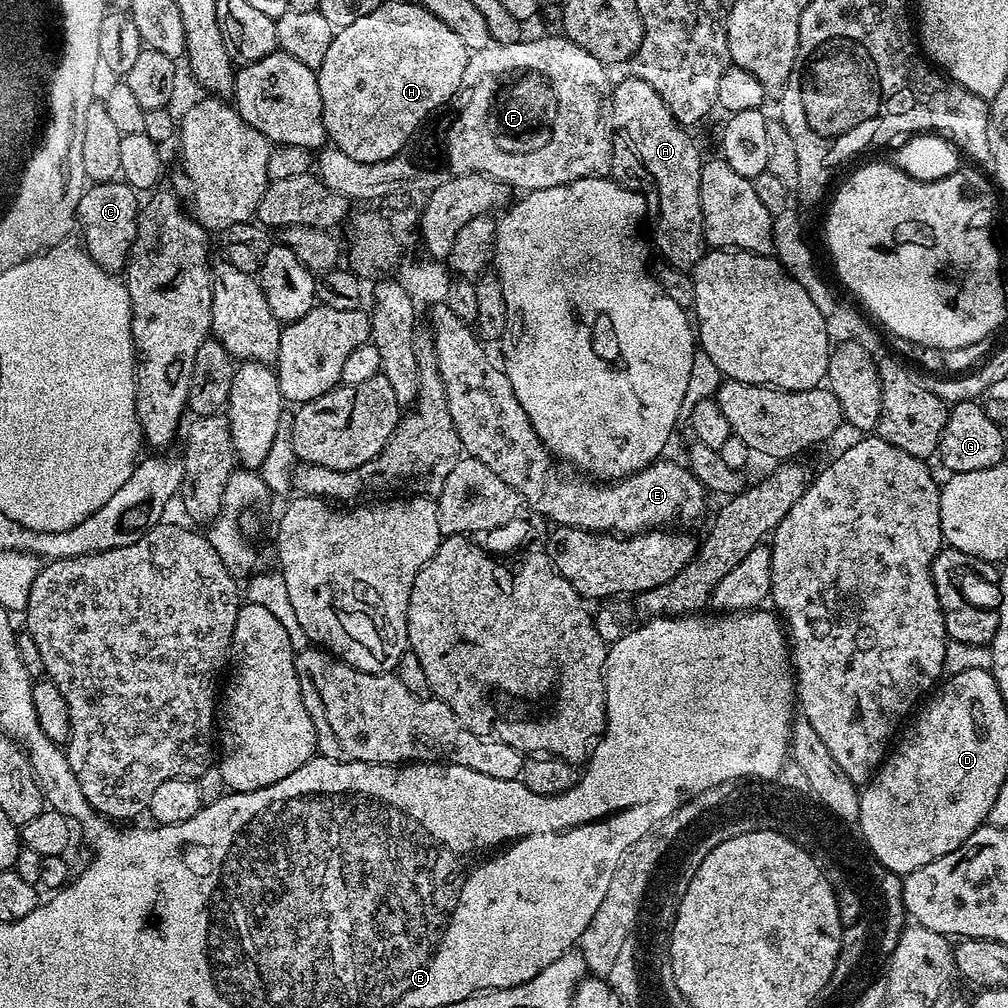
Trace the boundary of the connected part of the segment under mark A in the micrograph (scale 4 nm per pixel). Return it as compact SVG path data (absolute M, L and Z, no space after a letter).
M629 75L627 79L611 89L612 124L619 143L632 148L648 175L644 180L649 188L646 212L657 225L652 240L666 263L676 268L695 269L706 251L700 201L702 155L688 137L689 129L670 114L666 102L637 76Z

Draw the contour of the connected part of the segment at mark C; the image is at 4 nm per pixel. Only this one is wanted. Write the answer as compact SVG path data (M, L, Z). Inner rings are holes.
M115 180L93 183L79 198L76 222L79 229L84 228L82 247L94 263L113 274L127 265L128 251L137 236L140 200L136 196L135 189L122 180Z

